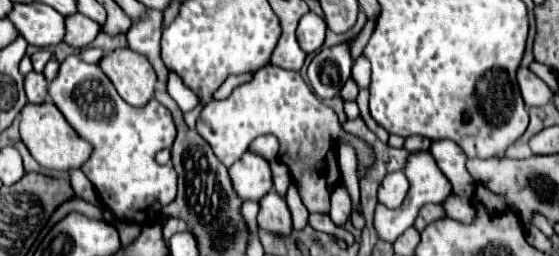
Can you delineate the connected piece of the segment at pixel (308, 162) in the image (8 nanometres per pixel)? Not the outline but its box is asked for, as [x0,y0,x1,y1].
[197,65,375,213]

